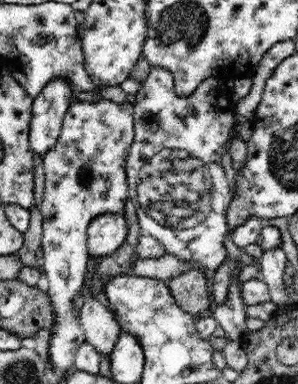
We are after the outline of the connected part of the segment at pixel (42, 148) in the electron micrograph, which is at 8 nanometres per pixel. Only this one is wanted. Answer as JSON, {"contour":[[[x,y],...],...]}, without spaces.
{"contour":[[[55,80],[33,99],[29,141],[34,155],[44,157],[58,143],[63,119],[74,95],[64,81]]]}

